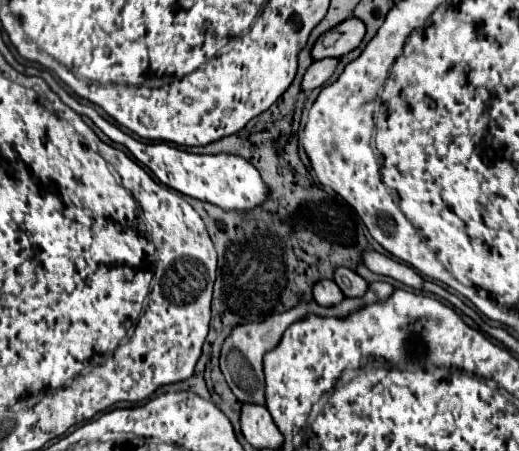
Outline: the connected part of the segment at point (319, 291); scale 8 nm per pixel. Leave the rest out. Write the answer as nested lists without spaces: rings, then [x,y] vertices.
[[[333,280],[317,282],[317,286],[313,288],[313,296],[315,296],[315,302],[321,306],[335,306],[345,298],[341,294],[341,288]]]

